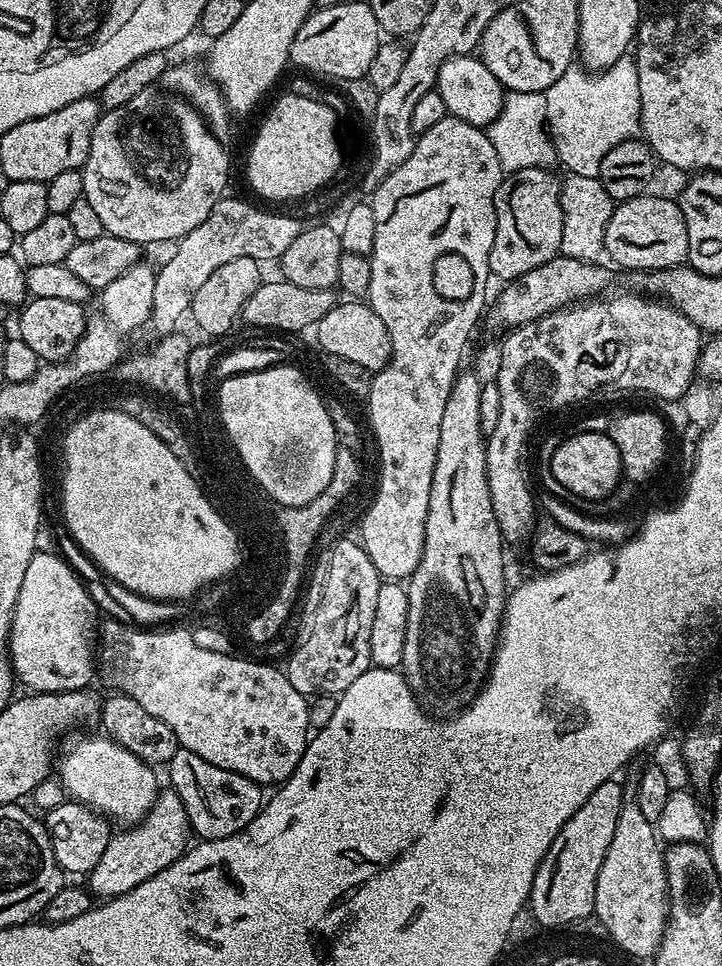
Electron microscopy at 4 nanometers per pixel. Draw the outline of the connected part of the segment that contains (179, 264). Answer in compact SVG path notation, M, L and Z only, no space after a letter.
M222 198L216 203L214 210L210 210L210 214L206 214L206 222L202 222L202 226L194 226L194 230L190 230L190 234L180 237L178 243L173 247L177 248L173 250L172 257L164 265L159 265L150 321L150 328L153 328L156 334L167 334L173 331L179 325L176 323L183 316L189 315L192 296L198 294L198 286L202 286L202 282L206 282L206 278L210 278L210 274L214 274L214 270L218 270L218 266L222 266L226 262L234 262L234 258L254 258L261 262L279 261L286 246L290 246L290 242L294 242L294 238L298 238L298 234L302 231L302 224L299 224L292 216L279 216L276 212L263 212L262 209L255 208L254 205L247 204L244 200L228 199Z

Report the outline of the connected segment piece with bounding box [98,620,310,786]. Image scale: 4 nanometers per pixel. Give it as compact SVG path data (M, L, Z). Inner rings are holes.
M108 620L104 624L103 621L98 632L98 676L112 687L109 689L113 693L123 693L138 702L142 710L154 714L154 718L166 722L166 726L174 730L174 738L181 748L198 754L198 758L206 758L206 762L214 766L222 766L222 770L242 774L261 786L279 786L294 774L310 739L310 700L290 686L281 669L279 672L268 664L243 660L237 654L202 650L202 646L194 646L194 638L187 627L145 630L123 623Z

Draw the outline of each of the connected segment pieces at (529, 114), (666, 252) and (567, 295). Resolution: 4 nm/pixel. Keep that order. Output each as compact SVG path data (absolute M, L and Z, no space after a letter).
M508 92L498 118L488 133L498 153L501 171L511 174L523 169L547 167L555 161L555 150L547 129L546 100L541 92Z
M645 194L619 201L606 222L604 252L624 268L663 270L680 266L688 260L686 222L675 199Z
M561 254L553 260L538 266L533 272L527 272L515 282L508 282L496 296L496 305L492 308L492 316L500 324L505 324L505 329L519 328L521 324L529 324L539 316L569 307L577 302L596 298L608 284L608 272L599 268L599 263L579 261Z

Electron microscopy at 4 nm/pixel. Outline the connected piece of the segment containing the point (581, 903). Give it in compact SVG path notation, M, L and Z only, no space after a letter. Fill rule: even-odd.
M615 779L602 782L578 810L558 830L554 842L546 850L538 870L534 874L530 897L532 920L543 920L544 924L559 924L584 915L591 909L591 900L596 896L598 870L602 870L602 858L613 841L614 828L619 811L626 799L624 788ZM532 904L532 908L531 908Z

